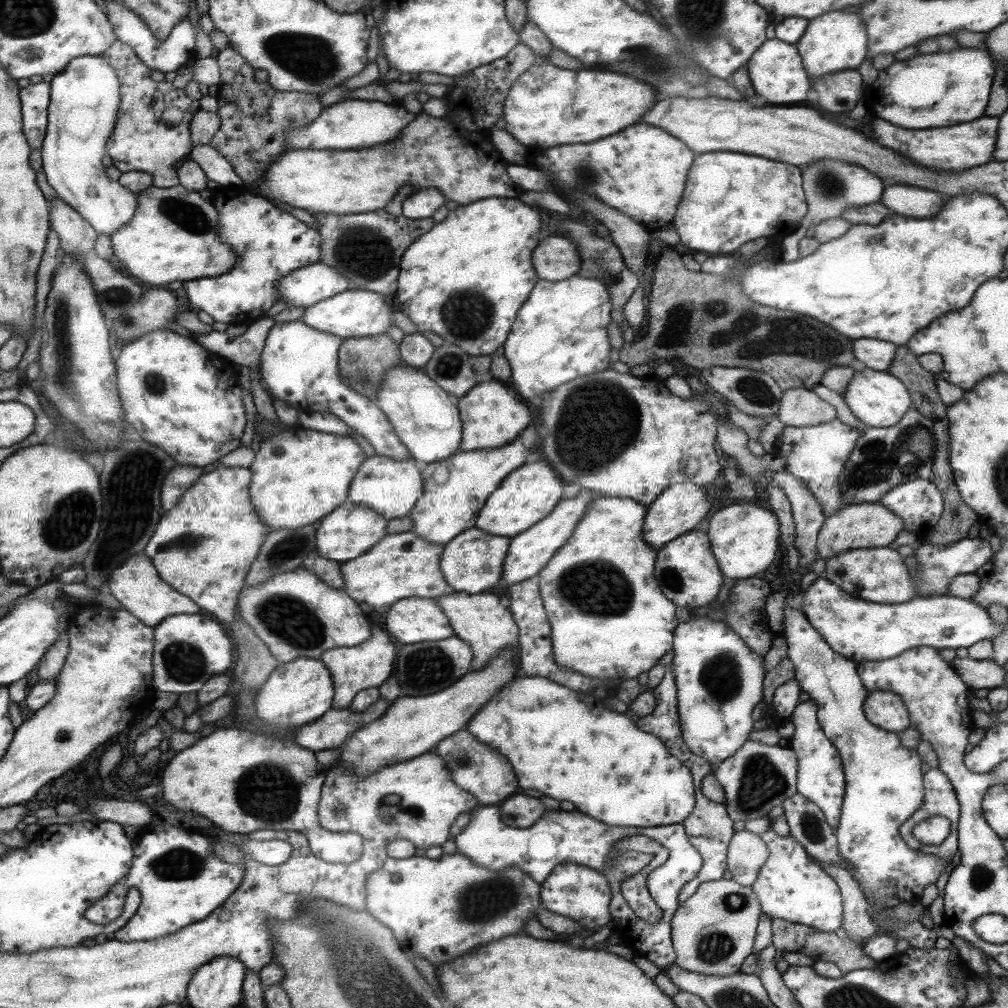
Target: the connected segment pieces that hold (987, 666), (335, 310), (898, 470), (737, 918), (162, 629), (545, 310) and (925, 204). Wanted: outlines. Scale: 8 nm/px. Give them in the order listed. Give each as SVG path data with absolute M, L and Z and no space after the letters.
M956 657L952 665L961 678L975 689L995 689L1006 682L1006 669L990 660Z
M349 289L333 298L318 302L304 312L302 322L315 330L337 335L343 340L388 335L388 329L394 326L393 311L385 303L385 296L368 290Z
M818 384L813 388L821 399L832 404L837 411L837 419L854 429L859 430L857 446L846 461L845 472L841 476L842 506L856 503L878 503L878 500L898 484L912 482L916 478L928 479L932 476L934 457L936 456L936 440L933 438L933 422L912 408L902 417L897 425L888 428L872 428L860 422L852 415L842 395Z
M721 879L702 884L685 903L679 905L671 924L671 939L676 952L676 965L684 970L714 976L732 976L740 973L744 960L752 954L756 926L760 920L761 900L752 887L741 886L733 879Z
M198 614L166 617L154 627L153 678L158 691L177 695L196 692L210 678L224 674L234 660L234 648L222 626Z
M579 274L560 282L540 279L530 302L522 306L518 322L504 345L504 356L512 364L512 384L520 396L544 394L578 376L606 370L610 364L610 296L604 283Z
M912 186L885 187L880 202L896 214L910 218L932 218L944 208L944 200L940 193Z

